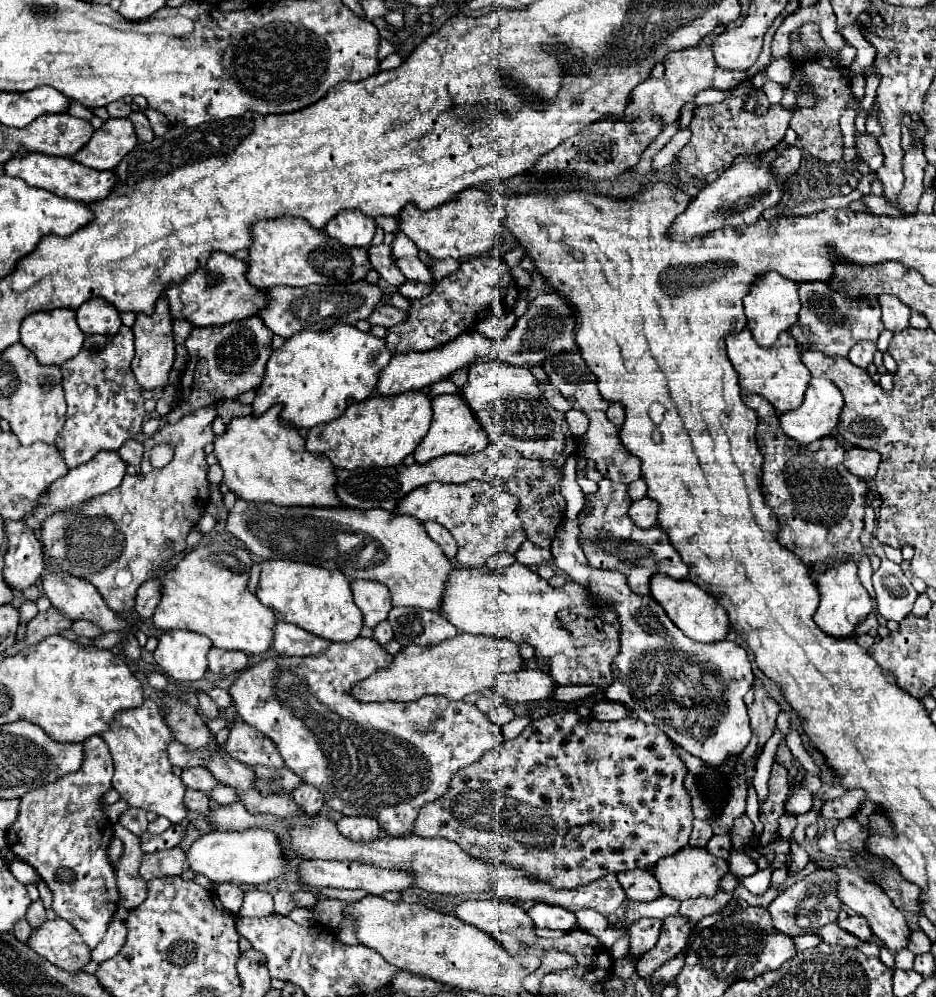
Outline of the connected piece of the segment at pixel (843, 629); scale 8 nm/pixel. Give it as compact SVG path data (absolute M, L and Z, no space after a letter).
M847 560L847 562L831 564L825 572L819 574L817 586L819 586L819 592L821 592L821 600L819 600L817 612L813 616L815 624L823 632L827 632L829 636L835 636L835 638L853 636L855 634L855 626L859 622L863 622L865 616L873 610L873 600L871 600L869 592L865 590L865 586L861 584L859 576L857 576L855 562Z

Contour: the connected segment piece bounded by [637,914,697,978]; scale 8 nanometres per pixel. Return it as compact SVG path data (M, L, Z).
M669 916L663 920L661 926L661 934L659 934L659 942L655 944L653 950L649 950L645 956L641 956L641 960L637 962L637 974L641 978L651 978L653 972L667 960L675 958L677 954L683 952L683 948L687 946L687 940L691 936L691 932L695 930L695 922L689 922L685 916Z

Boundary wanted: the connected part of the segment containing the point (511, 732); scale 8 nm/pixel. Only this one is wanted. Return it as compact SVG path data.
M523 716L523 718L515 718L515 720L511 720L507 726L503 726L503 734L505 734L505 740L511 740L511 738L515 738L529 722L531 722L533 718L531 716Z

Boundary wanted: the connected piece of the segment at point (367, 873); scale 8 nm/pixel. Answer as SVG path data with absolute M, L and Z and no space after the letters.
M301 860L297 866L297 876L301 884L315 888L363 888L369 894L381 896L391 890L405 890L413 886L413 876L403 870L383 870L361 862L337 862L337 860Z

